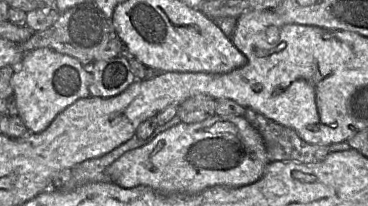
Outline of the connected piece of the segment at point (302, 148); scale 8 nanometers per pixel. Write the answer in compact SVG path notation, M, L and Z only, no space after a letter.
M246 108L244 117L261 135L269 162L312 164L323 161L331 153L329 145L309 144L295 130L282 126L251 108Z

